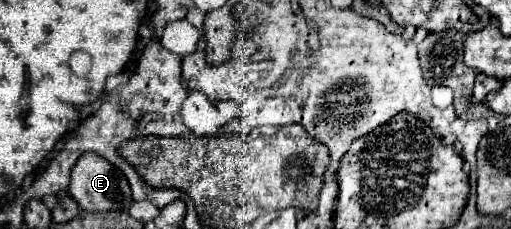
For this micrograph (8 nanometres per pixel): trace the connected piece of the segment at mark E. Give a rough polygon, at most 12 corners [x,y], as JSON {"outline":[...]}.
{"outline":[[94,151],[72,169],[68,193],[86,211],[128,211],[124,173]]}

